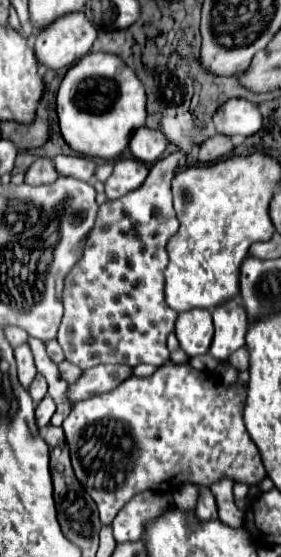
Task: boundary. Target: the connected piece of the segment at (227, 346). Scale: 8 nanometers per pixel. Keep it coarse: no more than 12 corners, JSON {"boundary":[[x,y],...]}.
{"boundary":[[236,301],[214,309],[210,355],[226,361],[244,347],[248,315]]}

